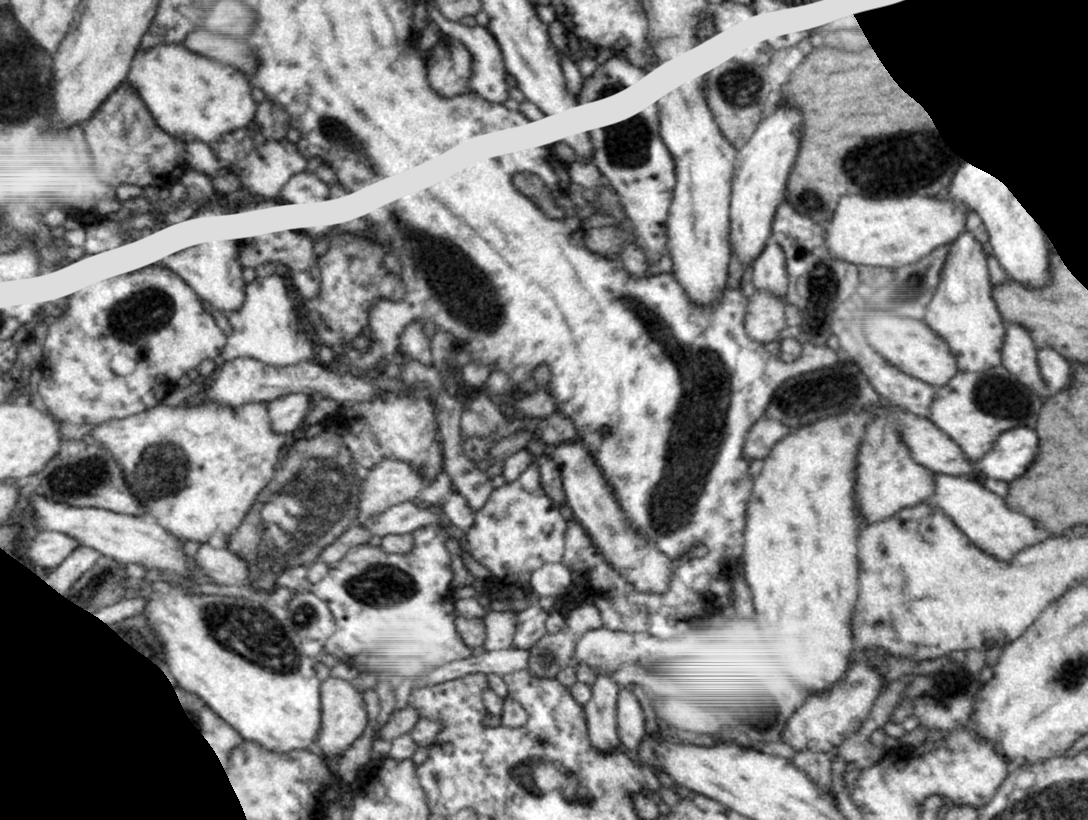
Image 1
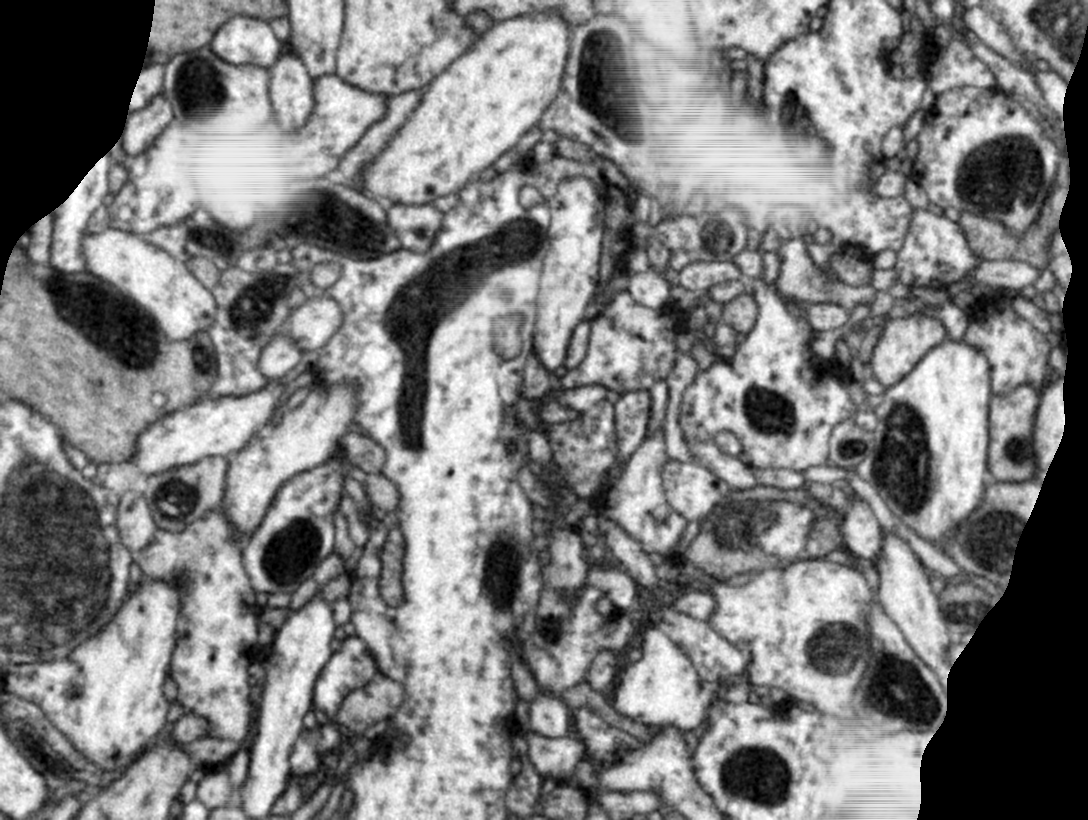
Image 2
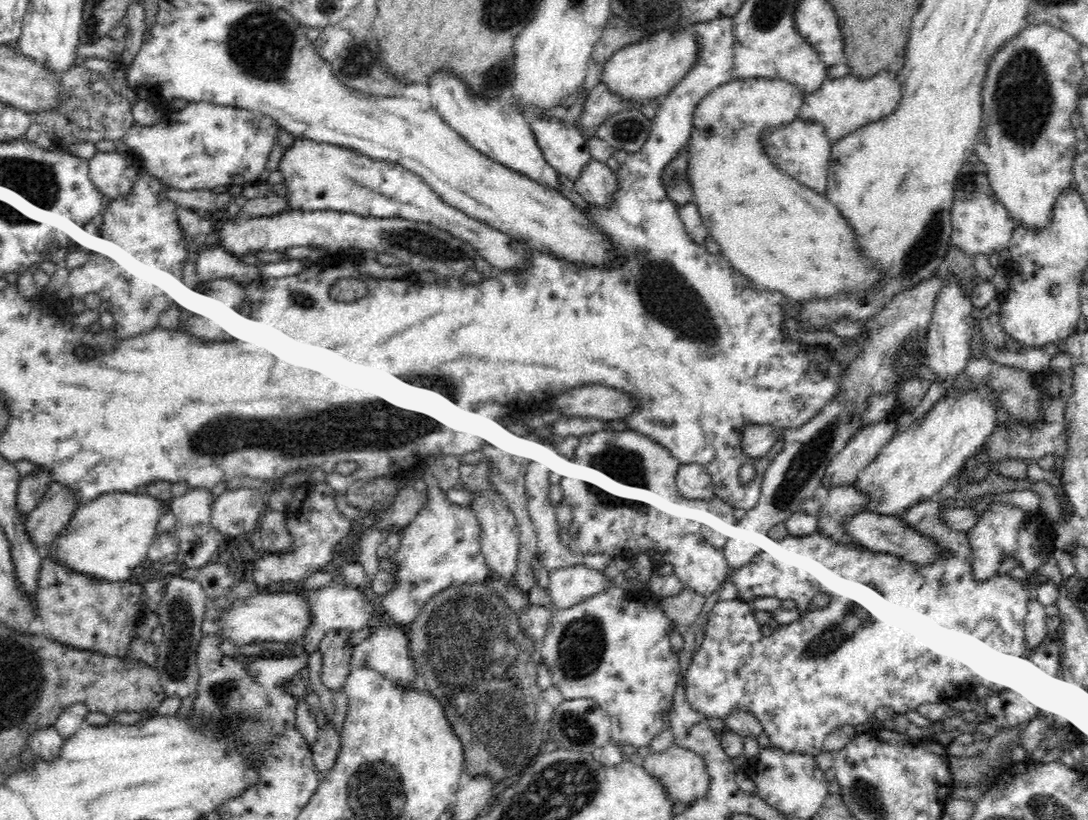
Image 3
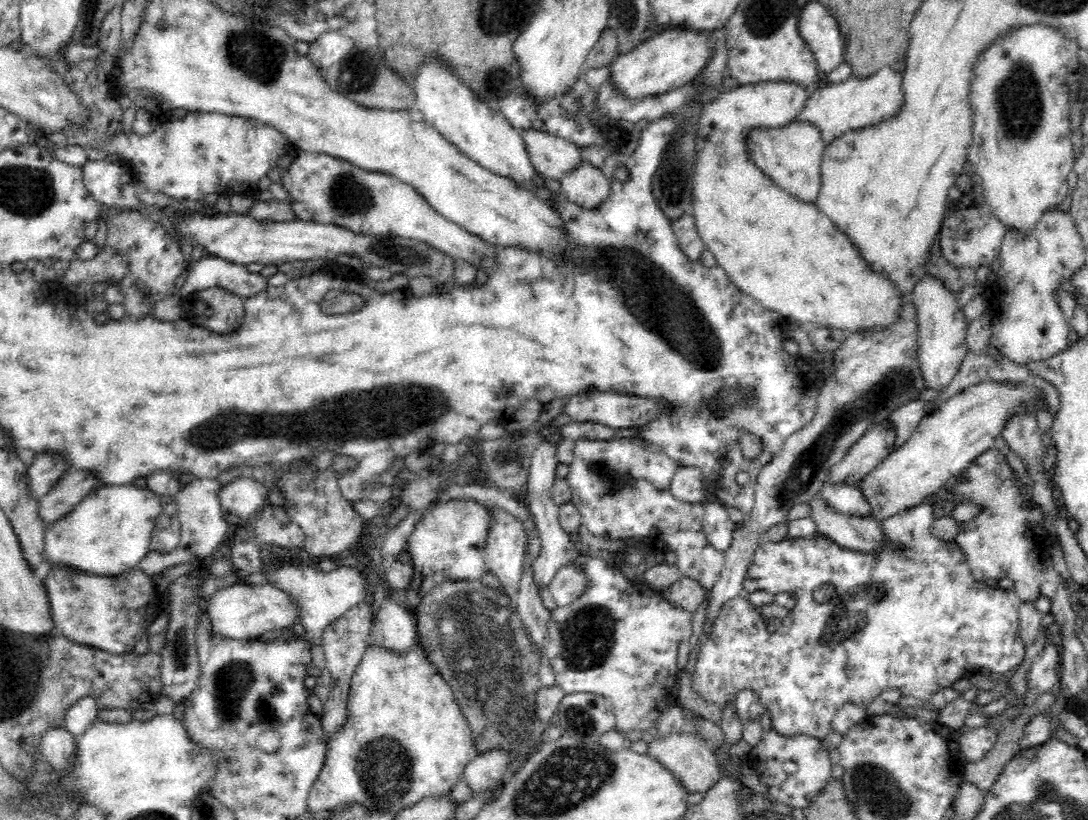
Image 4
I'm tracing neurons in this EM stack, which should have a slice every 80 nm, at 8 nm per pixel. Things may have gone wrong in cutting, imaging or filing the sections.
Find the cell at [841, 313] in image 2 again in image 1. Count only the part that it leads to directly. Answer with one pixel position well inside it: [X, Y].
[501, 663]

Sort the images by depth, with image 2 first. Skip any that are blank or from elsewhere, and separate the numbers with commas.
2, 1, 4, 3

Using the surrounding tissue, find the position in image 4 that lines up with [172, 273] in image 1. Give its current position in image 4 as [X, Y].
[217, 647]

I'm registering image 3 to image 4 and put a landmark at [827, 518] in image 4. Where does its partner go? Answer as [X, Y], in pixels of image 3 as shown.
[830, 511]

